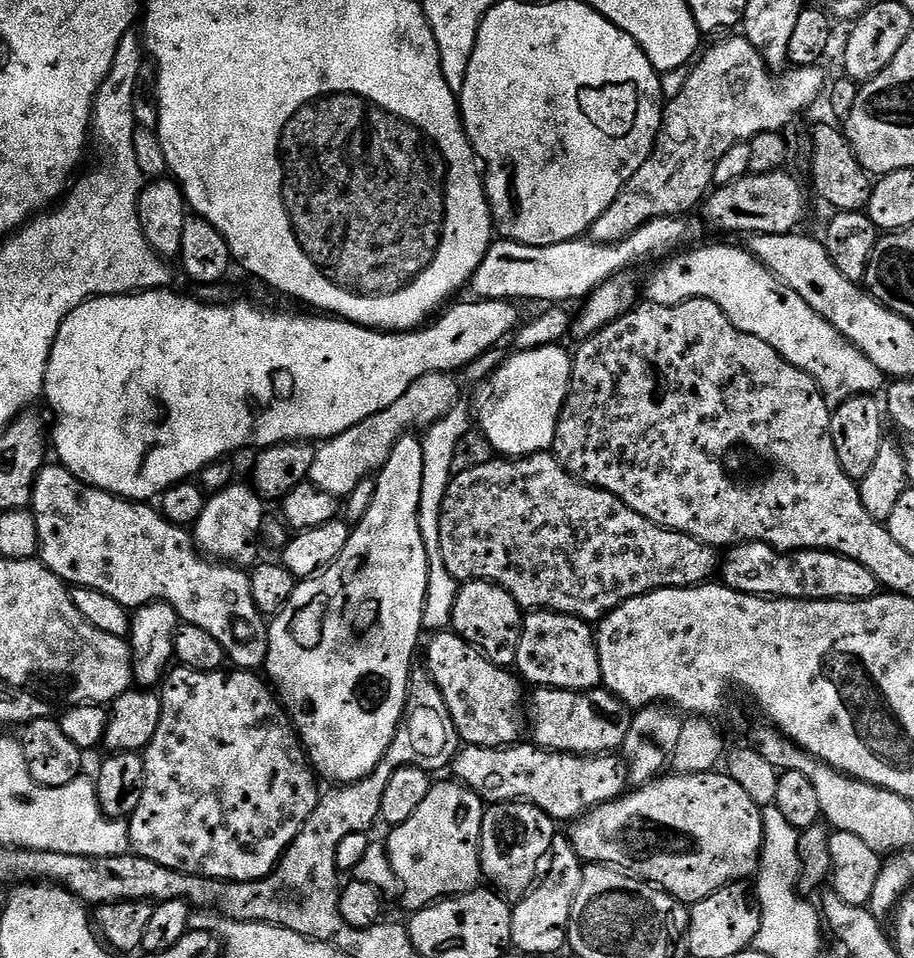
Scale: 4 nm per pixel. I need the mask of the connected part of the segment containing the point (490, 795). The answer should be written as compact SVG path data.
M524 743L509 744L507 748L483 748L473 744L461 747L450 765L451 775L459 783L477 792L481 800L488 804L509 804L511 800L522 800L526 804L533 804L535 808L541 808L551 820L557 822L579 820L590 810L618 799L629 785L628 770L619 755L575 756L569 752L547 752L545 748L537 748L535 743Z

